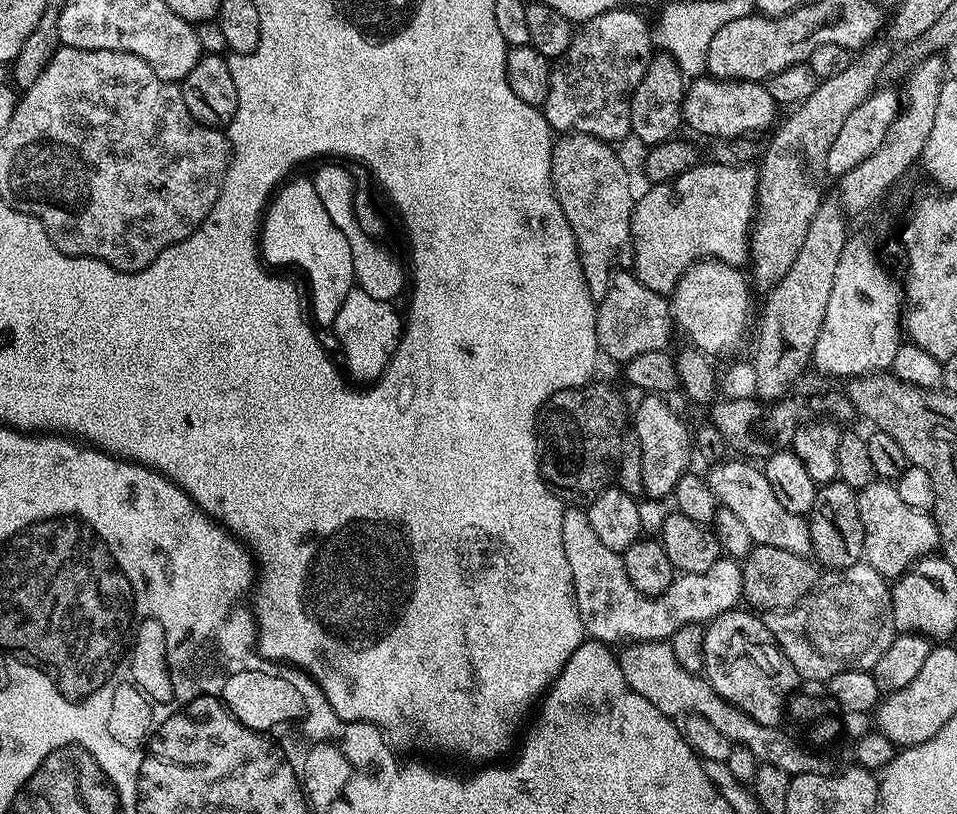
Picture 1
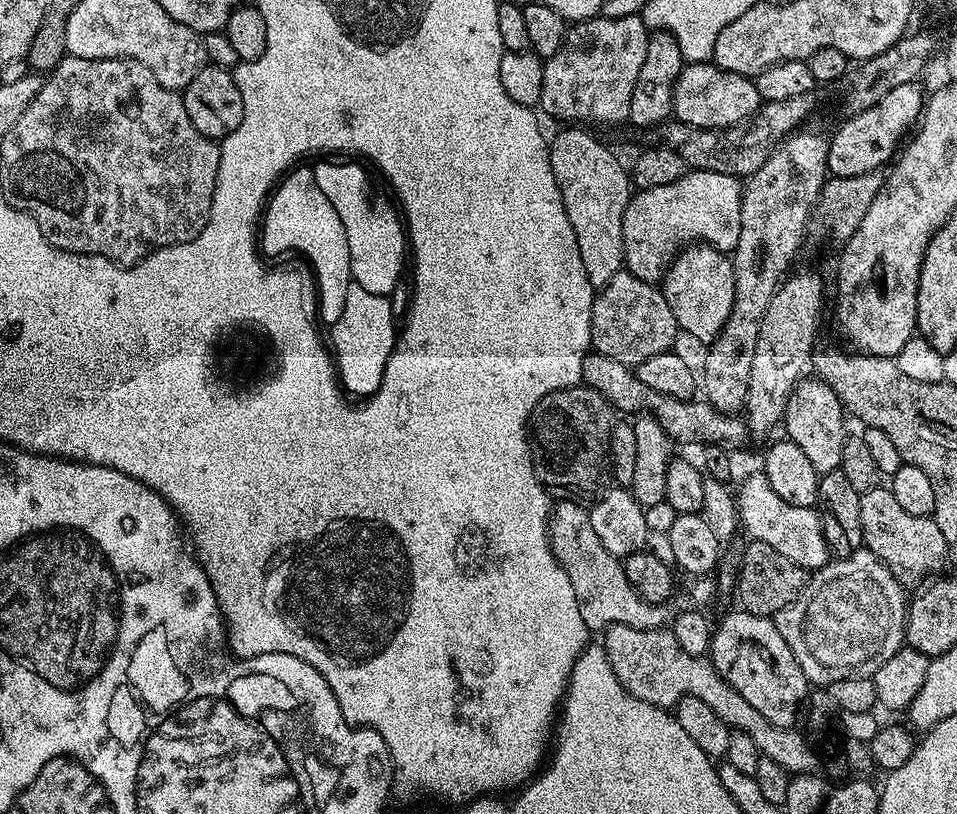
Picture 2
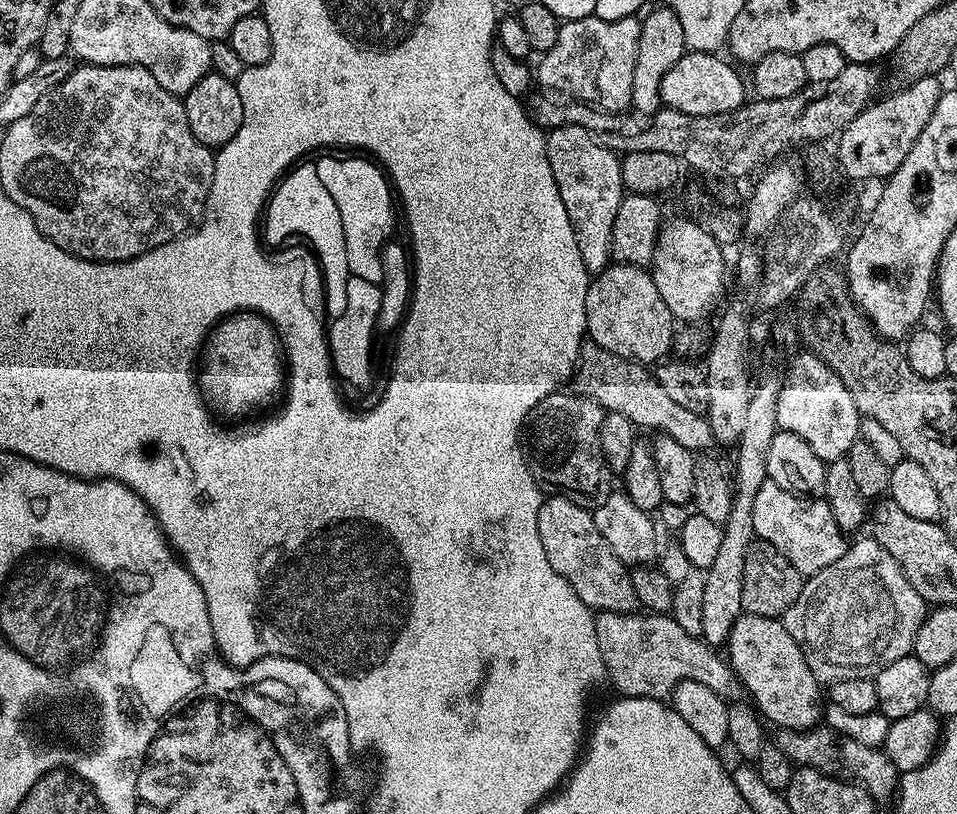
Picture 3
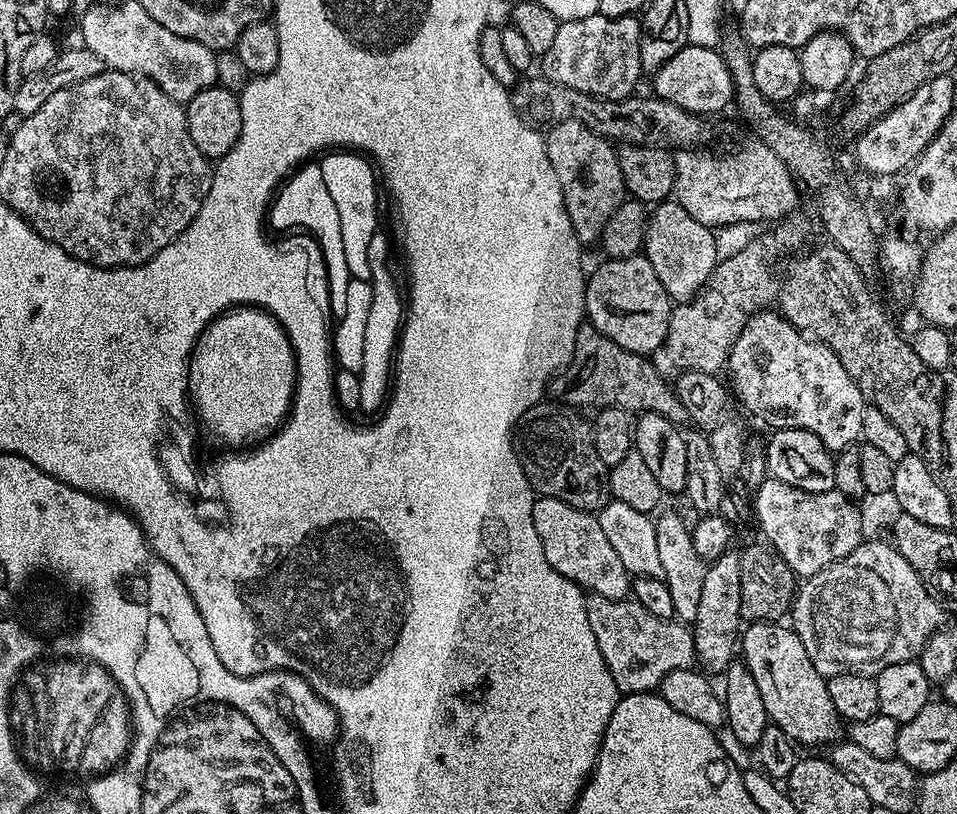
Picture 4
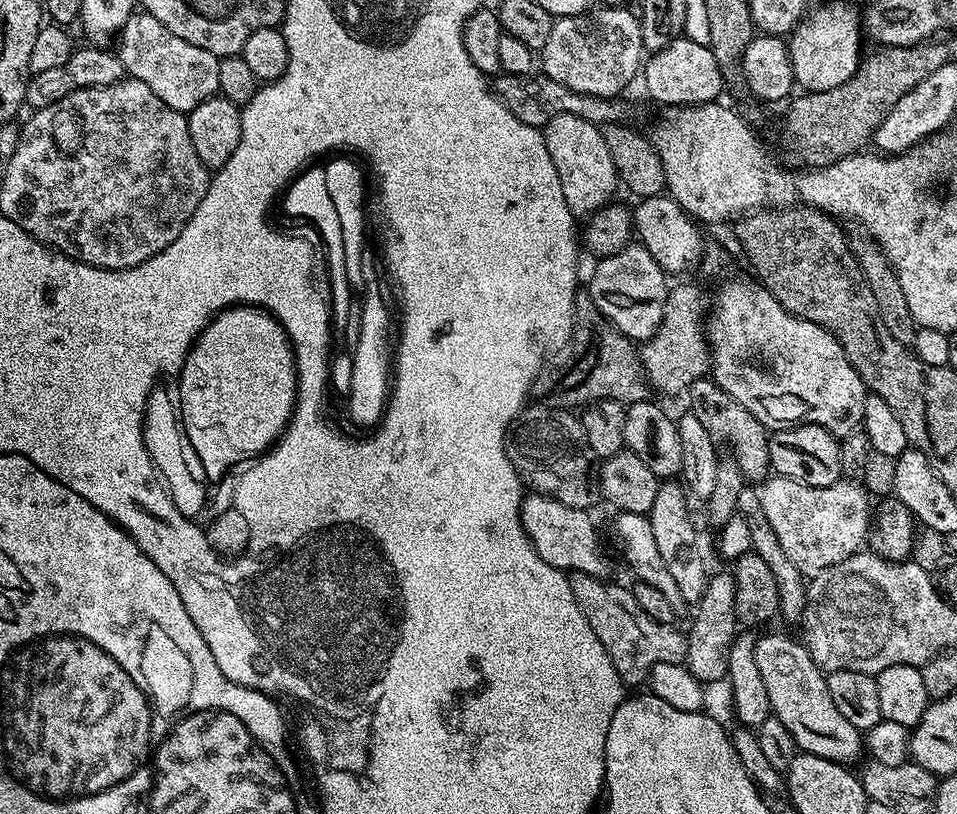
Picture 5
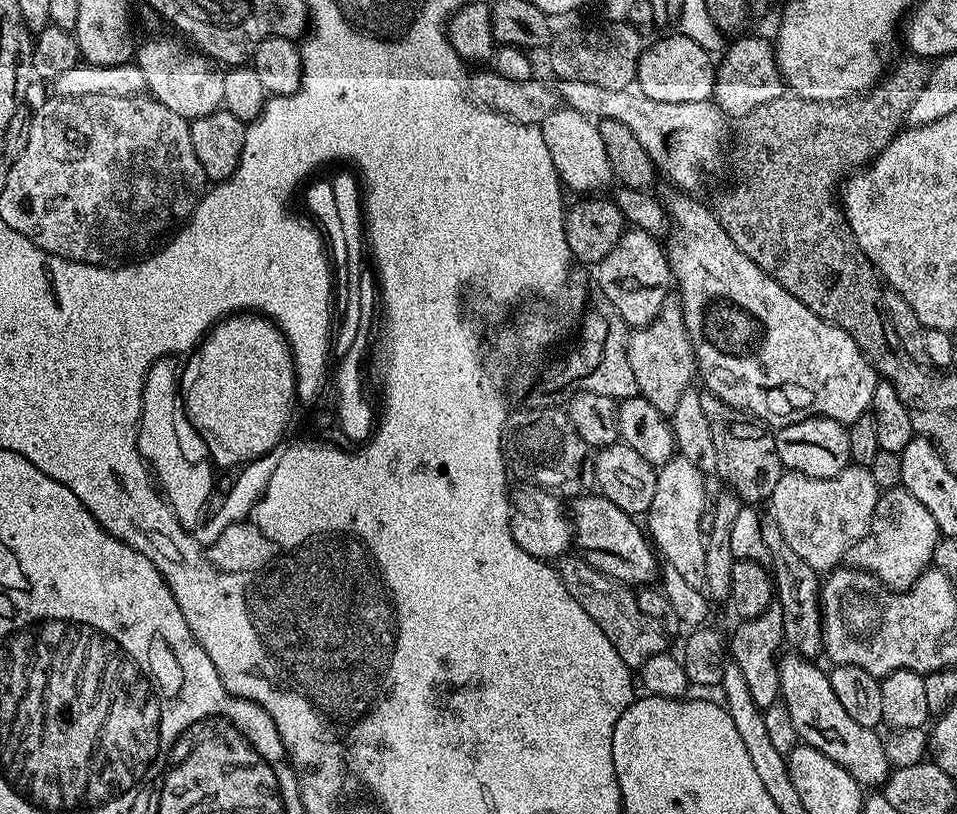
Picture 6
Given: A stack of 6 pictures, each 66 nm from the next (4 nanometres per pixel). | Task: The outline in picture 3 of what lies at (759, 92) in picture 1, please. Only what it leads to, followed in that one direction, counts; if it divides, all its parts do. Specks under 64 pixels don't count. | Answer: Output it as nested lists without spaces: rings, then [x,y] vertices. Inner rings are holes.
[[[691,50],[685,52],[682,58],[678,58],[678,62],[674,62],[674,66],[670,66],[670,70],[666,73],[666,78],[662,78],[661,105],[665,108],[682,110],[682,114],[694,114],[695,116],[717,116],[718,114],[726,114],[727,112],[738,110],[746,102],[746,96],[744,96],[746,80],[745,77],[743,80],[731,68],[733,65],[727,59],[724,61],[722,57],[723,55],[714,52],[693,52]]]

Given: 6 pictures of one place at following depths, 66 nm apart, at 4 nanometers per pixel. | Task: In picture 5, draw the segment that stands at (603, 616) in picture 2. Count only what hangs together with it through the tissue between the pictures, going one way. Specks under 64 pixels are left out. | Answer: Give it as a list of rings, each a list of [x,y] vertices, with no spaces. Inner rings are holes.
[[[528,494],[520,502],[520,521],[532,549],[550,566],[559,568],[565,574],[581,572],[601,578],[611,577],[612,564],[606,553],[600,549],[600,536],[596,524],[583,508],[571,508],[558,502],[552,496]]]

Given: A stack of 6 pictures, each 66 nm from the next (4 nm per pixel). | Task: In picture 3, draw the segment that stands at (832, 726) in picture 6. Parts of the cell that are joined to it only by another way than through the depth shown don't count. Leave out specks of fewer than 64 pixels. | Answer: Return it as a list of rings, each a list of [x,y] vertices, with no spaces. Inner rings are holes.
[[[741,614],[738,622],[734,622],[734,630],[730,630],[726,659],[736,671],[743,691],[752,695],[751,703],[757,713],[766,718],[769,725],[777,724],[775,727],[780,730],[793,728],[802,732],[821,723],[822,685],[810,670],[798,642],[790,638],[783,619]]]

